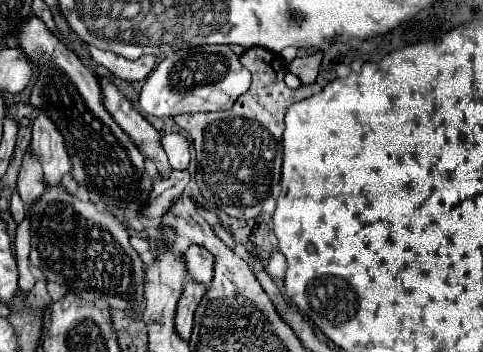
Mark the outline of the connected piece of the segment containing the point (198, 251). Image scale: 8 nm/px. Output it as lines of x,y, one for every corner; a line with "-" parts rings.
190,245
184,251
184,263
186,263
186,271
190,273
190,277
198,283
208,285
212,281
212,273
214,273
214,257
210,253
206,253
206,249
198,247
198,245

